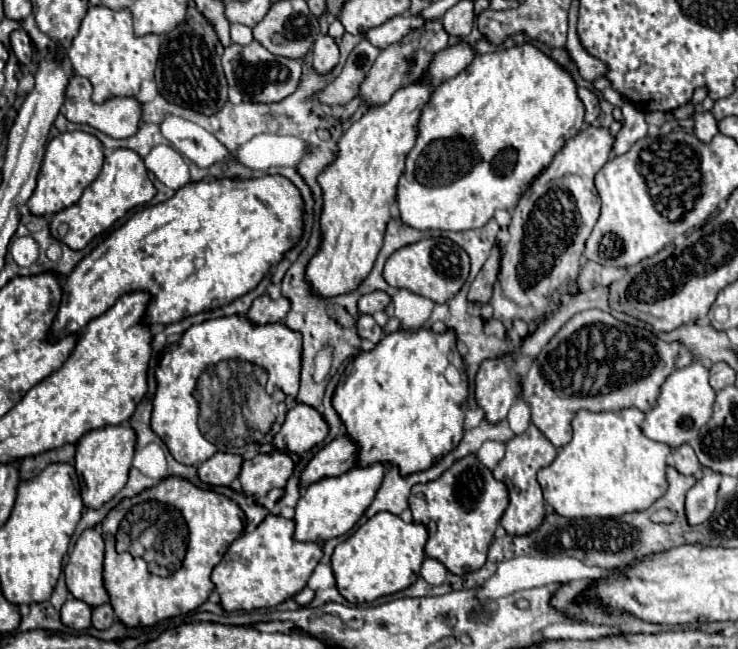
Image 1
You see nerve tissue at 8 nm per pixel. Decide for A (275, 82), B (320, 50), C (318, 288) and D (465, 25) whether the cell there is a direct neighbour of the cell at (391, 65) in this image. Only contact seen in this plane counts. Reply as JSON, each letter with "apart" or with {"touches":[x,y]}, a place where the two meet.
{"A":"apart","B":"apart","C":{"touches":[413,82]},"D":{"touches":[444,29]}}

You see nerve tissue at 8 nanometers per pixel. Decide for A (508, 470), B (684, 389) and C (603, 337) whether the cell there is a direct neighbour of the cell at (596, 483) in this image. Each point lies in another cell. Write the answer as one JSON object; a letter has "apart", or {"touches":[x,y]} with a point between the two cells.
{"A":{"touches":[538,481]},"B":{"touches":[651,438]},"C":{"touches":[596,412]}}

